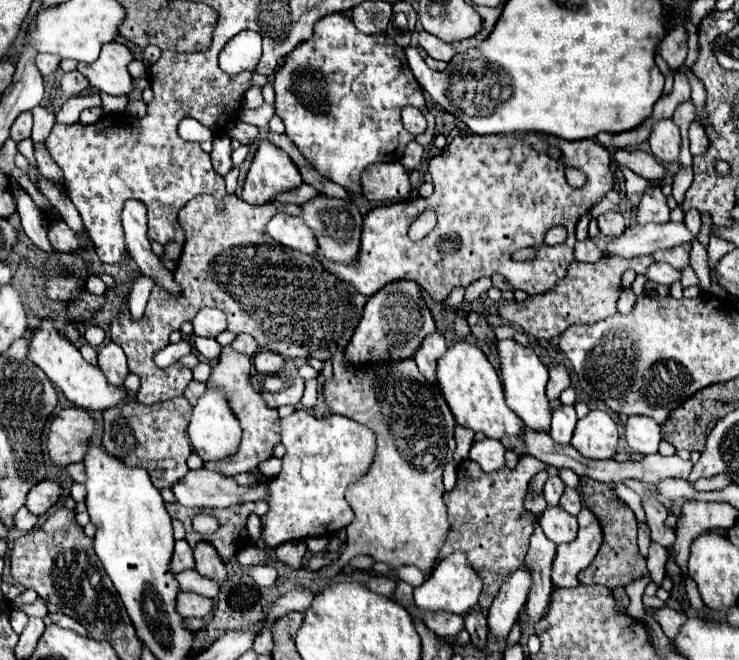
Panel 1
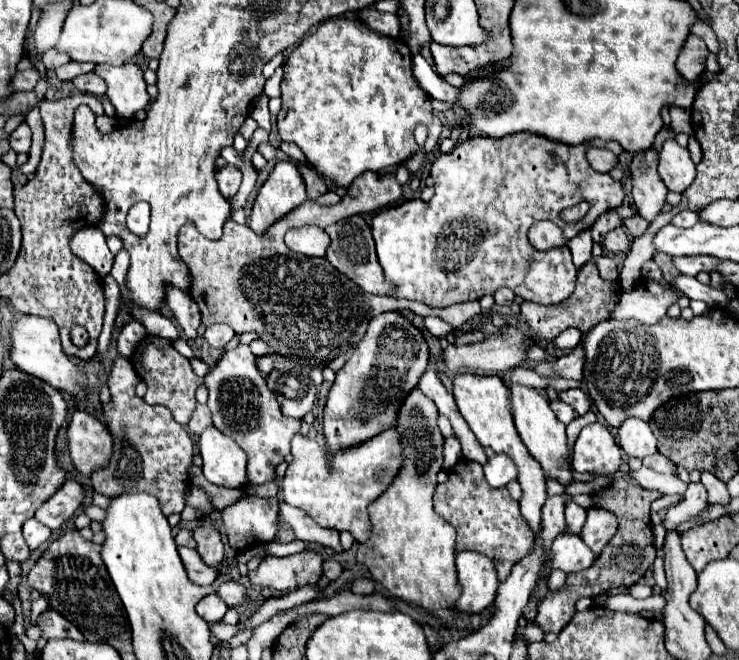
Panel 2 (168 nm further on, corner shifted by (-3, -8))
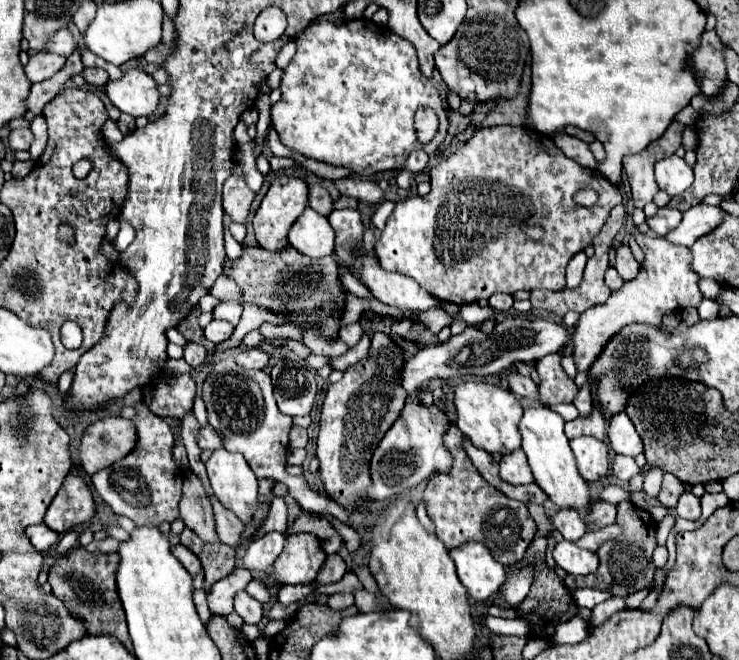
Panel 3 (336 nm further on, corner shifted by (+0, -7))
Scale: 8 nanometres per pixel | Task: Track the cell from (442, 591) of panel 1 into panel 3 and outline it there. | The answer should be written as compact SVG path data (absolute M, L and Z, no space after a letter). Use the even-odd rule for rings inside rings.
M463 544L449 552L457 566L457 576L475 602L489 600L505 582L507 568L493 560L483 544Z

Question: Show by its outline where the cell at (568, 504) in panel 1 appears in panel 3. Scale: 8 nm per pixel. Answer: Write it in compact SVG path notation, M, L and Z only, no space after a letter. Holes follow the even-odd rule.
M565 508L565 510L559 510L555 516L553 516L553 528L559 530L563 534L565 540L579 540L583 534L585 534L585 522L579 518L579 514L571 508Z

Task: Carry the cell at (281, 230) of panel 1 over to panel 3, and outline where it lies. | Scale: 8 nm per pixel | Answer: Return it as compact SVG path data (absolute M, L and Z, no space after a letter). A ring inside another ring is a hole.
M305 208L297 222L289 230L289 244L309 258L323 258L333 252L335 232L327 218L319 212Z

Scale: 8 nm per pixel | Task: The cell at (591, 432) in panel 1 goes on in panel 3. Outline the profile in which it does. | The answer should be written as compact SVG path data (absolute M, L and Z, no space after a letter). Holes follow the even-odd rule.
M581 436L571 442L571 450L577 458L577 470L587 482L595 482L607 476L609 470L609 446L605 440L593 436Z

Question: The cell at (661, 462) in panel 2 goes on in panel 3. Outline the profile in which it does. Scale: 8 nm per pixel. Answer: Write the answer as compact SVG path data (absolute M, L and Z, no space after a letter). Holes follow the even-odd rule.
M657 466L645 472L645 492L647 492L647 496L651 496L651 498L657 496L657 492L661 488L661 478L663 478L663 470L657 468Z

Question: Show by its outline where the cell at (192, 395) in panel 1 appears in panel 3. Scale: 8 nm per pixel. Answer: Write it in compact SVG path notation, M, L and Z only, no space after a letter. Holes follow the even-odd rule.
M211 424L201 426L201 430L199 430L199 434L197 434L197 444L199 444L199 448L203 448L203 450L213 450L213 448L221 448L221 446L223 446L219 434L213 430Z

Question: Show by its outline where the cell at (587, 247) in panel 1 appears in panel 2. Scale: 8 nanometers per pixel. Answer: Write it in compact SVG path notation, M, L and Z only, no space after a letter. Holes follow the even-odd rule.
M602 255L600 259L596 259L596 265L598 265L598 271L600 271L600 277L602 279L608 279L608 281L616 281L618 279L618 267L614 263L614 259Z

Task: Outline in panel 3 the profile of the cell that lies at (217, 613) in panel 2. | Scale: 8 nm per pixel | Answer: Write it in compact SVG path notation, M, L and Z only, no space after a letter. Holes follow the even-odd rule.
M235 568L235 572L229 578L223 578L219 582L213 584L211 592L207 592L207 604L211 614L219 614L219 616L227 616L233 612L233 596L235 592L243 590L249 580L251 580L251 572L245 568Z

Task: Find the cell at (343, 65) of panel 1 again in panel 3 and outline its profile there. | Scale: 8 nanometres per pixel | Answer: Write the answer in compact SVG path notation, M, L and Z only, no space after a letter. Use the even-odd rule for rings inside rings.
M361 18L361 20L345 20L345 22L339 24L339 26L337 26L335 22L331 22L331 20L313 22L309 28L305 28L305 32L301 32L301 34L297 36L295 44L297 44L297 54L293 56L291 64L285 68L283 78L281 78L281 86L279 86L279 88L281 88L281 100L271 108L273 128L277 130L277 134L279 134L279 138L281 138L281 142L283 142L285 146L301 152L303 156L315 158L315 160L319 160L319 162L327 162L327 164L333 164L333 166L339 166L339 168L353 170L353 172L359 174L359 176L371 176L371 174L381 172L381 170L399 170L401 166L405 164L409 152L415 150L415 148L421 148L421 150L425 150L427 154L437 152L439 144L441 144L441 142L445 140L445 136L447 136L447 126L449 126L449 122L447 122L447 116L445 116L445 110L443 110L441 96L439 96L437 88L435 88L435 86L431 84L431 80L425 78L423 72L419 70L417 54L415 54L415 48L413 48L411 42L407 42L407 40L403 40L401 36L389 32L389 28L385 28L385 26L377 26L375 22L371 22L371 20L367 20L367 18ZM425 106L429 106L429 108L435 110L435 114L437 114L437 118L439 118L439 130L437 130L437 134L435 134L435 138L433 138L431 142L421 144L421 142L415 138L413 116L415 116L417 108L425 108ZM353 160L371 160L371 162L373 162L373 168L369 170L369 168L367 168L367 162L365 162L365 164L357 164L357 162L353 162Z

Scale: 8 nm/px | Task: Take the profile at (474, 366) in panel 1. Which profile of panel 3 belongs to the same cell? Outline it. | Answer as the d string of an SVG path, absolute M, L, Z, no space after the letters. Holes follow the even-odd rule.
M469 380L455 386L455 408L457 408L457 426L471 438L471 442L493 454L509 454L521 448L521 434L517 432L517 420L521 420L521 404L511 390L505 390L491 382Z

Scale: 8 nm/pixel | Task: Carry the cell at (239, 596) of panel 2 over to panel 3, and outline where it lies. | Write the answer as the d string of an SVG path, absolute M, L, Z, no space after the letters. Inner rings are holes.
M239 590L235 594L235 612L247 622L257 624L263 618L263 606L255 598L251 598L245 590Z

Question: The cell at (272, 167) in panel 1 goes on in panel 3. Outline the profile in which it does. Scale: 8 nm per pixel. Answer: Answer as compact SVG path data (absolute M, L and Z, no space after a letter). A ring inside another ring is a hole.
M279 174L271 182L265 198L261 200L261 206L257 208L257 212L253 216L253 230L255 230L257 242L267 250L281 250L281 248L289 246L287 230L303 214L305 208L307 208L307 182L297 178L297 176Z

